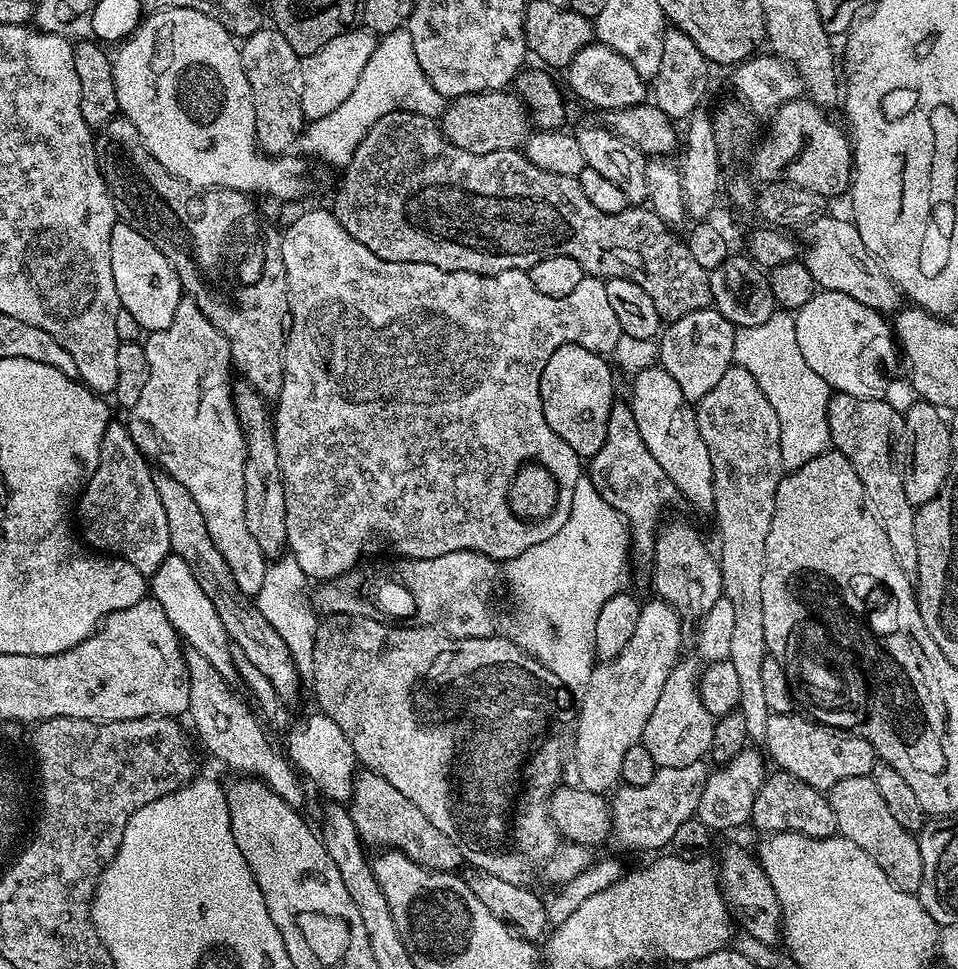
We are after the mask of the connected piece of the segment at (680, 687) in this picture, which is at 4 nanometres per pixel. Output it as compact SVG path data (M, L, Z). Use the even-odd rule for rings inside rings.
M674 670L666 678L666 686L662 686L662 694L658 694L658 702L646 722L642 742L650 750L657 768L690 766L704 760L711 750L716 720L702 702L697 673L680 671Z

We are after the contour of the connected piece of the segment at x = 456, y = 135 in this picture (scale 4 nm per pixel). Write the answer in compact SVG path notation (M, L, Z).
M515 91L479 92L455 97L439 117L438 127L454 146L470 150L470 154L490 154L507 148L519 149L530 135L530 117Z

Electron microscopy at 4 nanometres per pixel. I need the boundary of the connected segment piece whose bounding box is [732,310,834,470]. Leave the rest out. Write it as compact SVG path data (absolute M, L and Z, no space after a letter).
M775 310L766 322L749 328L737 328L733 361L754 374L754 382L762 386L762 394L774 406L780 427L782 462L785 469L806 466L818 454L829 451L832 439L828 425L828 403L834 394L828 383L806 362L802 346L798 346L796 317L788 310Z

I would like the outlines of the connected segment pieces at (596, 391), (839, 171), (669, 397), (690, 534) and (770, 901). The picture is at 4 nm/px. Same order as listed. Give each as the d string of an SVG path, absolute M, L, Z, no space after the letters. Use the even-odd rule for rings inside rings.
M582 344L558 346L558 350L550 354L550 362L546 362L540 379L542 414L546 414L550 430L581 458L590 458L602 450L602 442L606 442L606 422L614 403L609 361L604 361L596 352L599 351Z
M813 100L786 101L777 112L771 113L768 137L752 156L751 175L765 185L784 181L825 198L847 193L852 183L852 142L849 133L843 127L840 129L828 115Z
M662 367L642 369L631 380L634 422L638 422L638 434L642 434L646 450L650 450L654 462L666 470L666 478L674 482L681 501L693 504L700 512L711 513L714 509L714 466L710 466L710 450L706 450L706 442L702 442L702 434L698 434L693 401L682 394L678 382L674 382Z
M672 520L669 524L668 521L661 523L656 533L656 545L650 567L652 567L652 584L656 587L655 595L676 609L681 621L699 621L704 612L710 610L710 606L714 606L714 602L718 602L718 598L723 593L724 587L722 586L719 559L714 555L713 549L711 552L704 545L703 538L684 520Z
M728 844L720 852L720 860L718 859L718 879L720 882L720 893L724 895L724 901L734 917L735 923L740 924L747 935L753 936L759 942L771 945L779 945L782 940L782 906L778 902L778 894L774 894L774 886L770 886L770 878L766 878L764 867L761 866L759 859L755 855L752 856L740 844Z

